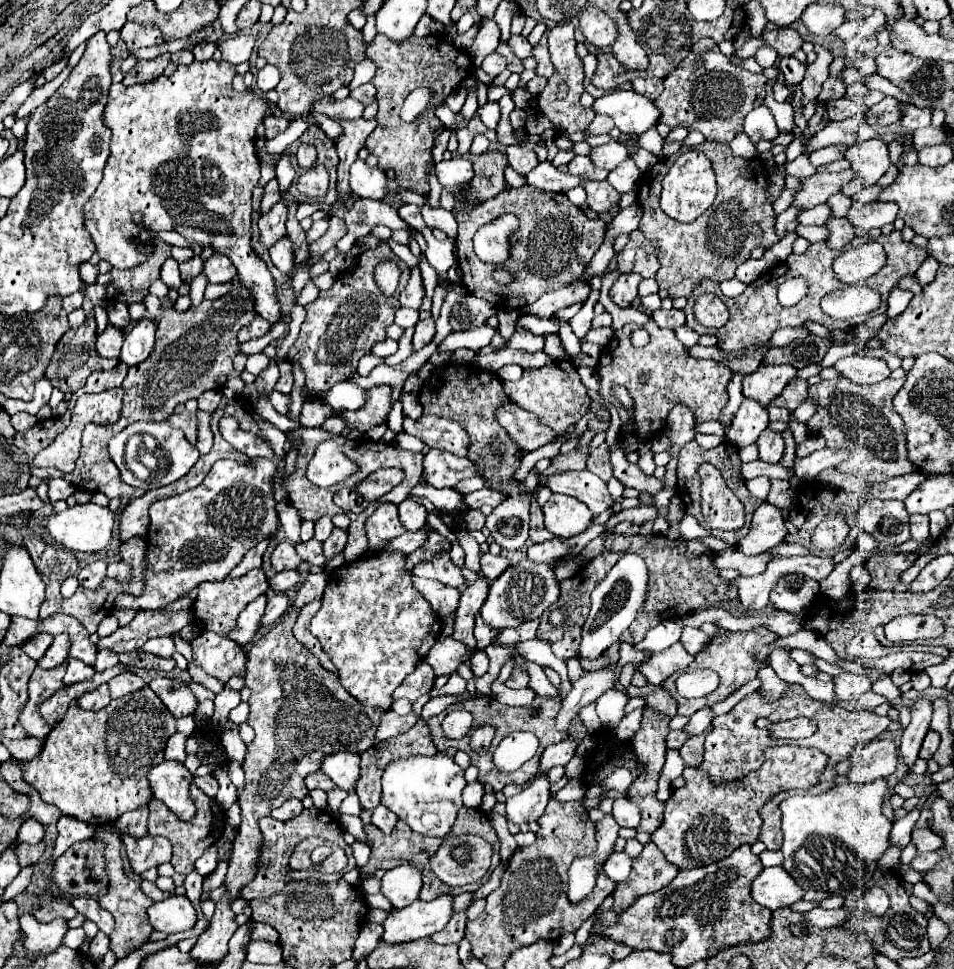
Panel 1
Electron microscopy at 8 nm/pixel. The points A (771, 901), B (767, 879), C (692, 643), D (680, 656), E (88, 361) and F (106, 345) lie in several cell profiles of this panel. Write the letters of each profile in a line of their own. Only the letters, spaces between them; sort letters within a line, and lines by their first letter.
A B
C
D
E
F

